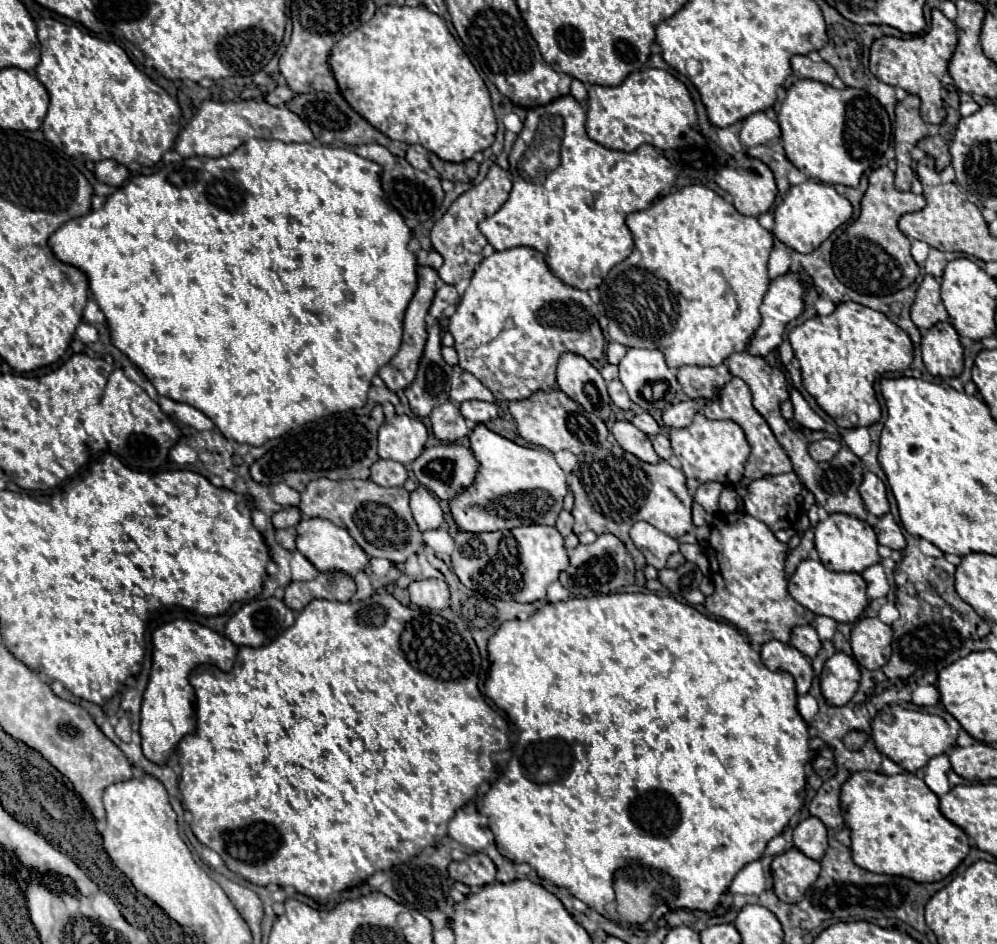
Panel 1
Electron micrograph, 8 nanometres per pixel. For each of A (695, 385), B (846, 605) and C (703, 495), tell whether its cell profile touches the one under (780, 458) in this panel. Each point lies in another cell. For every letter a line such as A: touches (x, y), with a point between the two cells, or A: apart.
A: touches (720, 389)
B: apart
C: apart

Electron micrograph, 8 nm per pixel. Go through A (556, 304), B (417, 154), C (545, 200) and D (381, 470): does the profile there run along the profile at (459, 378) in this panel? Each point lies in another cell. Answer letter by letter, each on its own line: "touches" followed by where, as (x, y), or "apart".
A: touches (479, 381)
B: apart
C: apart
D: apart

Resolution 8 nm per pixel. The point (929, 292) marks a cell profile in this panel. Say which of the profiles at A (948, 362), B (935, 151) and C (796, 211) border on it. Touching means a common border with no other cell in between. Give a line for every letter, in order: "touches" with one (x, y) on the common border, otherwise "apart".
A: touches (933, 325)
B: apart
C: apart

